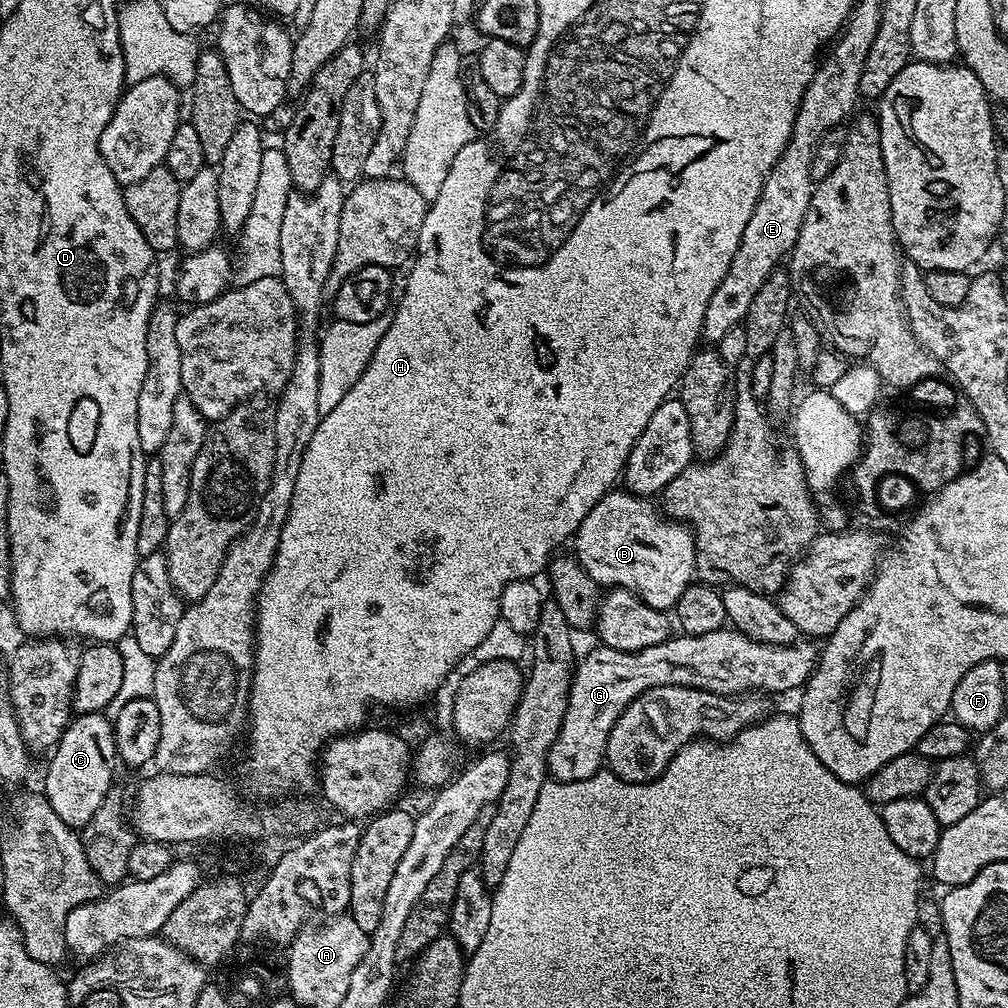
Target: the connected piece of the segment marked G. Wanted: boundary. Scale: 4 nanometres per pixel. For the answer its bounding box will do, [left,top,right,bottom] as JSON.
[548,626,818,782]

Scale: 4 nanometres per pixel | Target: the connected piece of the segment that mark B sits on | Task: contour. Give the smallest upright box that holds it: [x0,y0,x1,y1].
[574,490,696,610]

